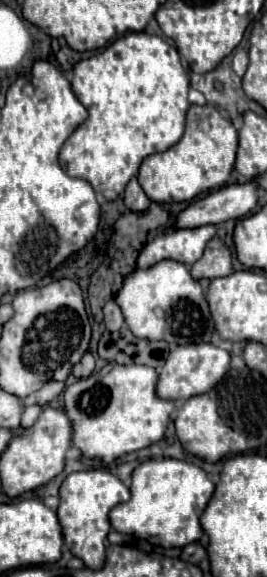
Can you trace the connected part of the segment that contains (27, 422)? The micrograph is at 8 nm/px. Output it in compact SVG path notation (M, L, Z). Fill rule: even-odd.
M31 405L31 407L27 407L25 413L23 413L23 423L21 423L21 427L31 427L31 425L37 421L39 413L41 413L41 405Z

